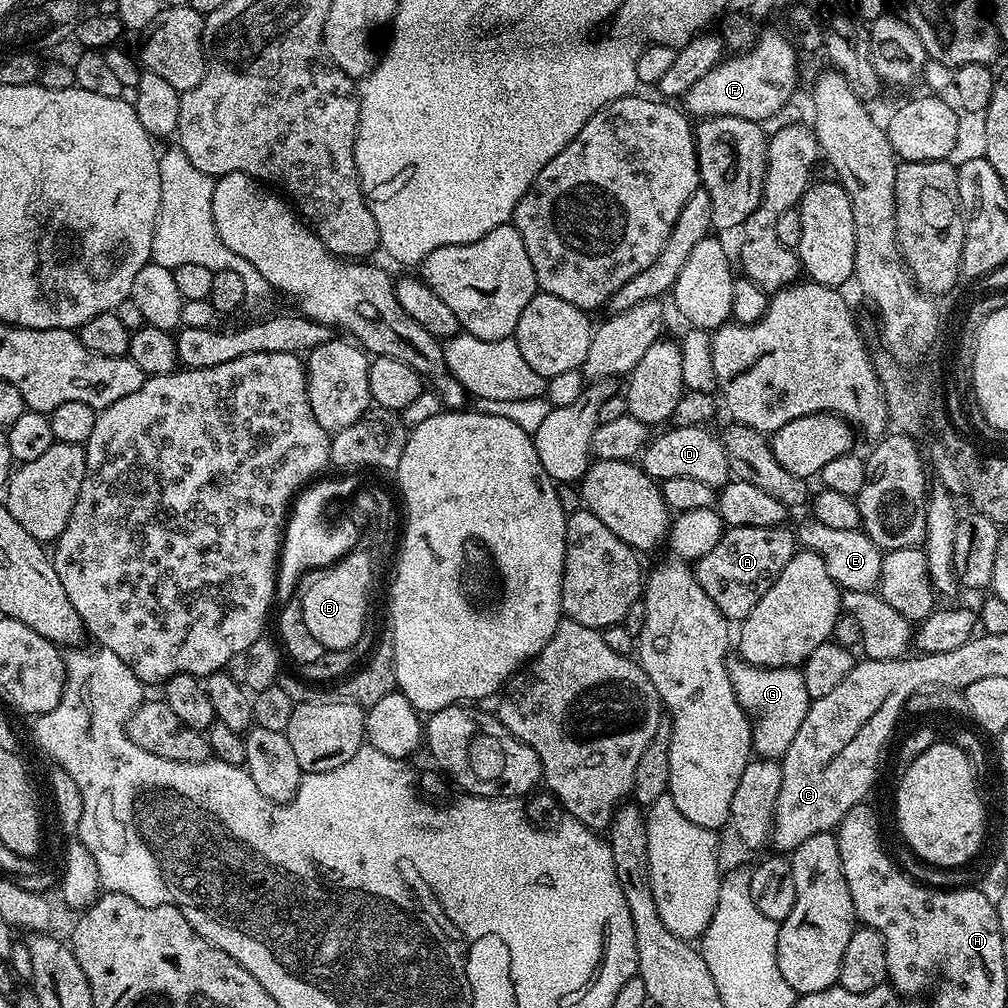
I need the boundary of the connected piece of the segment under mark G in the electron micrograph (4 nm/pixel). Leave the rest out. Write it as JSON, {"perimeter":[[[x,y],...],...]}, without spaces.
{"perimeter":[[[743,662],[733,663],[728,670],[734,694],[745,712],[754,721],[752,726],[752,750],[757,757],[780,760],[786,754],[802,718],[806,718],[810,703],[806,694],[803,671],[796,668],[759,668]]]}

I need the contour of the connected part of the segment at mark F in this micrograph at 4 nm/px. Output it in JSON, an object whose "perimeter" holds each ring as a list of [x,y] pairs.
{"perimeter":[[[765,31],[756,44],[743,54],[737,55],[736,60],[724,60],[715,64],[710,74],[698,78],[694,86],[682,98],[682,108],[689,117],[707,118],[709,116],[741,116],[747,120],[761,122],[776,114],[782,106],[793,99],[792,91],[796,88],[796,52],[798,48],[791,39],[788,40],[780,32]]]}

